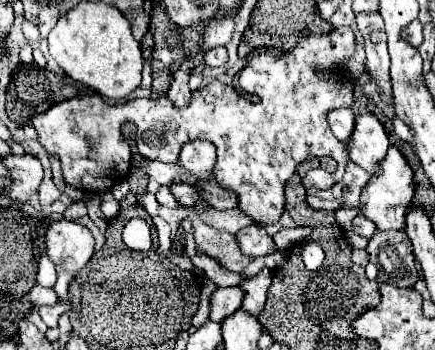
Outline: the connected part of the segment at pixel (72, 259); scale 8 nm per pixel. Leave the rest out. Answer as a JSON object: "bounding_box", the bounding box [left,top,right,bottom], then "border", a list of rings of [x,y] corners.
{"bounding_box":[39,220,95,328],"border":[[[57,220],[57,222],[51,222],[49,230],[47,230],[47,238],[45,238],[45,244],[47,244],[47,256],[51,258],[51,262],[55,264],[57,268],[57,282],[53,286],[53,292],[59,296],[59,302],[51,308],[39,308],[39,314],[41,319],[49,328],[55,328],[57,326],[57,318],[69,310],[69,302],[67,302],[67,286],[69,282],[73,280],[73,276],[91,260],[93,252],[95,252],[95,238],[91,234],[91,230],[79,222],[71,222],[71,220]]]}

